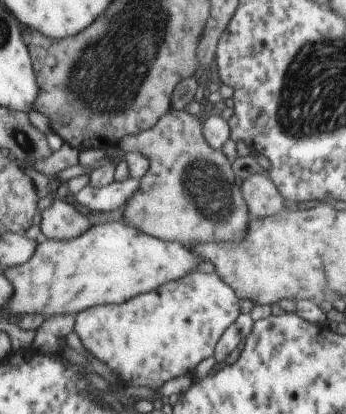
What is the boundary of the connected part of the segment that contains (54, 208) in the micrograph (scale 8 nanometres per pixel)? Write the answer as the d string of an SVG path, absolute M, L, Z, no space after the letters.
M53 201L51 207L41 211L41 238L69 240L80 237L91 227L89 216L79 213L67 201Z

